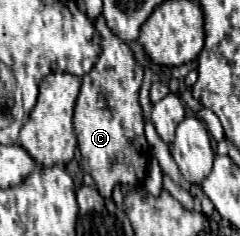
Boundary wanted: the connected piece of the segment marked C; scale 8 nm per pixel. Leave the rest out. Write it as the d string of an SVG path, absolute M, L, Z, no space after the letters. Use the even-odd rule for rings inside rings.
M98 17L94 21L100 37L100 55L92 71L82 77L80 95L74 107L74 131L78 137L81 155L79 165L90 173L98 193L110 197L114 185L140 185L146 179L148 167L148 143L144 137L144 119L138 103L144 71L136 65L130 47L120 41Z

